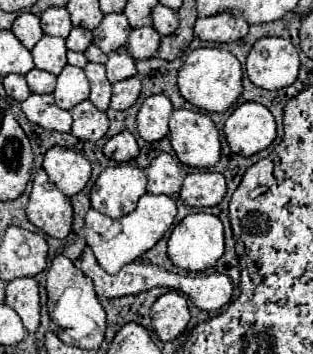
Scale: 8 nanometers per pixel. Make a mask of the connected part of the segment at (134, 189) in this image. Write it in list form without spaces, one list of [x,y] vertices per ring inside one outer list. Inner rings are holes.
[[[133,165],[107,167],[91,189],[91,205],[103,215],[119,219],[137,207],[145,187],[147,177],[143,169]]]

